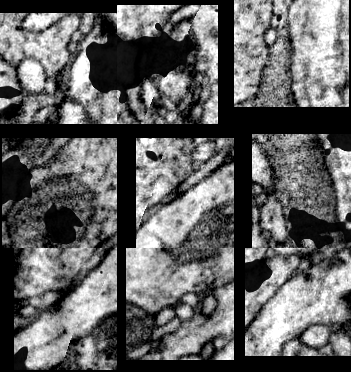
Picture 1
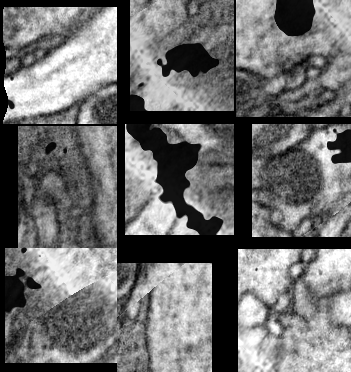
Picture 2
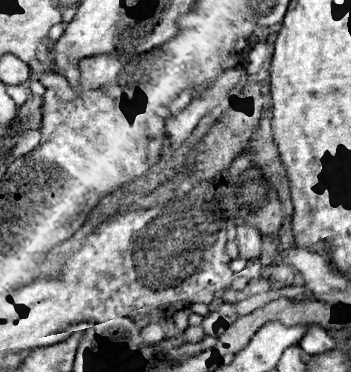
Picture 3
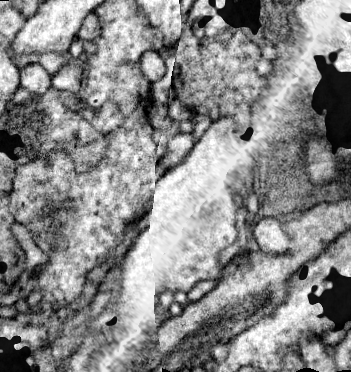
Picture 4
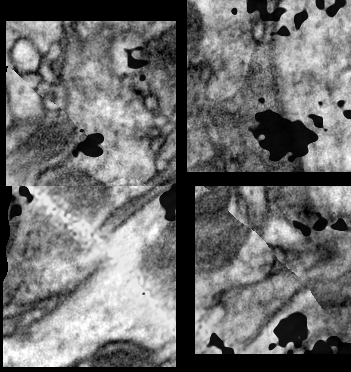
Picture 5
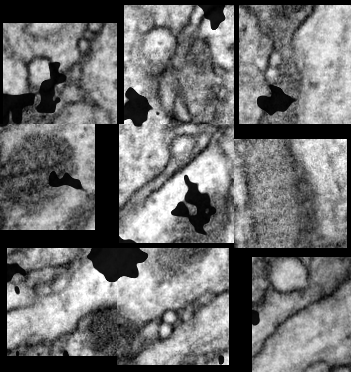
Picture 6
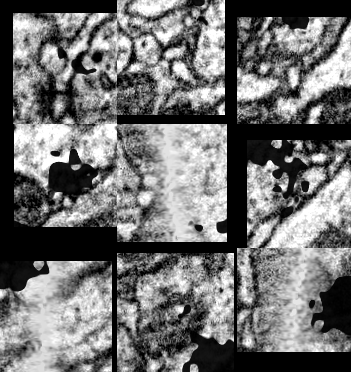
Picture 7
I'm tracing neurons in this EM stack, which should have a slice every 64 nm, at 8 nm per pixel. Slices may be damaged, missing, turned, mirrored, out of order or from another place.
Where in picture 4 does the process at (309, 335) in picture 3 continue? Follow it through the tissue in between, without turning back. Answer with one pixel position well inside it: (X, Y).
(320, 364)

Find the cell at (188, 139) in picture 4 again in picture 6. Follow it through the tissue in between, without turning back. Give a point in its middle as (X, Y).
(181, 149)

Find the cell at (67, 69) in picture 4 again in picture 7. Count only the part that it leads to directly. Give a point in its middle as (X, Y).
(179, 50)

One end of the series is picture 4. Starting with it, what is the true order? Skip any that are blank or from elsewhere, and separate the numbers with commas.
4, 7, 6, 1, 5, 2, 3

